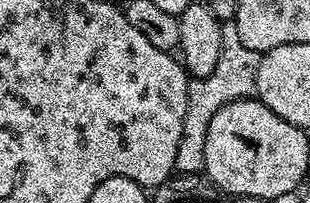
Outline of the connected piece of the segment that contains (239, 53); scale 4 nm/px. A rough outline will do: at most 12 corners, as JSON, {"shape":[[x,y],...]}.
{"shape":[[223,24],[213,74],[187,85],[176,173],[203,172],[213,114],[255,96],[260,53]]}

